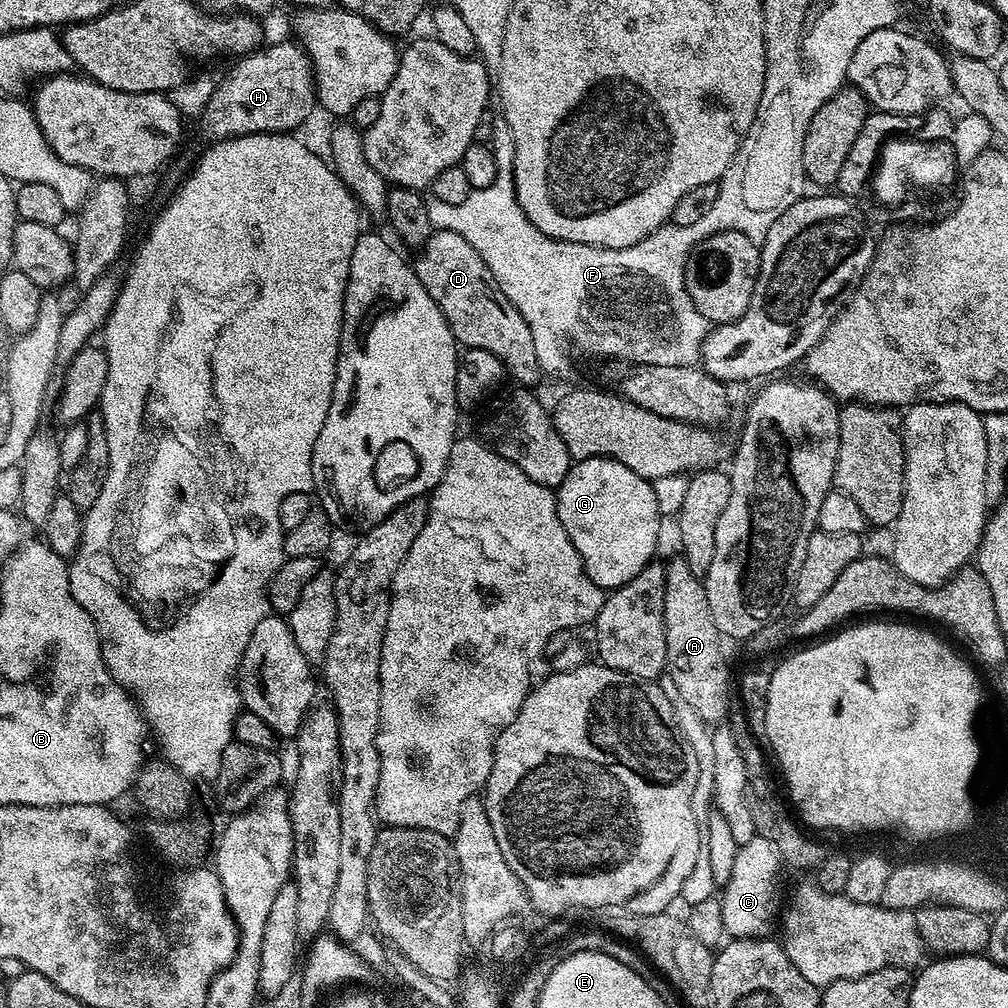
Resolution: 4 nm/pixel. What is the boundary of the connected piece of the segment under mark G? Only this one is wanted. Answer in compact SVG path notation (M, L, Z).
M595 456L585 460L576 460L566 474L560 487L555 489L558 518L574 542L574 550L584 563L584 569L598 587L615 590L630 582L646 565L653 563L656 543L660 540L662 517L658 510L658 498L653 481L643 480L630 466L611 460L609 456Z

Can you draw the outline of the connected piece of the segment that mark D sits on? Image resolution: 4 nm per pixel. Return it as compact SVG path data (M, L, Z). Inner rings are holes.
M433 231L418 255L420 257L414 260L416 276L422 286L426 286L426 294L434 298L438 310L442 310L457 345L494 354L504 365L505 373L520 383L517 385L532 386L528 384L538 383L542 369L538 354L534 352L530 326L522 314L518 314L514 302L510 302L510 298L498 290L498 282L494 282L490 266L478 258L478 250L474 250L466 238L458 238L458 234Z

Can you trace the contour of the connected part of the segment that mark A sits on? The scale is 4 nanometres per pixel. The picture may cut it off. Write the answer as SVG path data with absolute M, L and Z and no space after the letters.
M682 558L667 561L664 564L666 590L664 591L664 633L666 634L667 675L678 686L678 694L688 704L688 712L698 719L716 726L728 712L728 660L724 657L722 637L714 626L714 618L710 618L710 602L706 602L706 590L701 577L690 570L687 562Z

